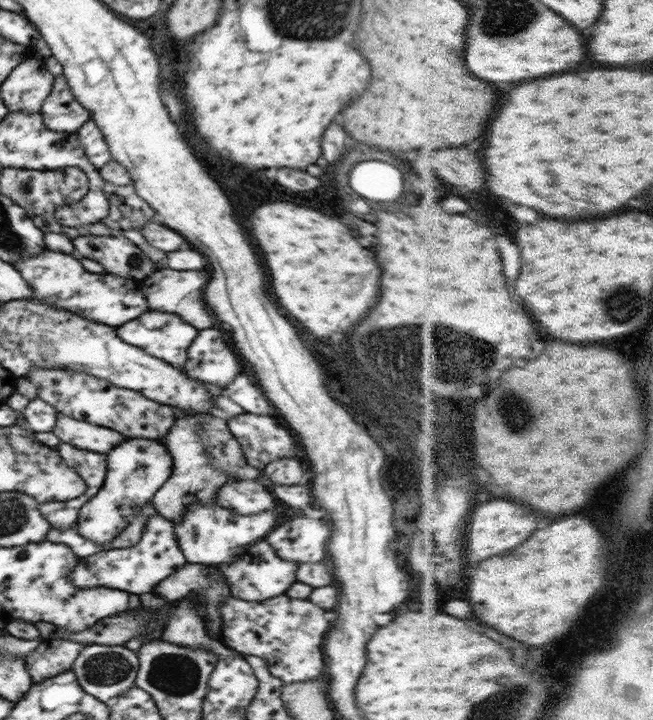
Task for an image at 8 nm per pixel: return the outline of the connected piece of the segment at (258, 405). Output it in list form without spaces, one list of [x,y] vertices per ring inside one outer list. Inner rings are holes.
[[[249,372],[240,374],[229,382],[223,390],[223,396],[241,406],[246,413],[276,416],[276,408],[265,397],[256,379]]]

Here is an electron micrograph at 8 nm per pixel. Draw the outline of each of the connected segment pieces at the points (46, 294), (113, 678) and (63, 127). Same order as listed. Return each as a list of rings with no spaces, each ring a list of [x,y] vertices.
[[[44,250],[40,256],[21,260],[22,262],[16,262],[12,266],[32,286],[34,299],[44,304],[56,304],[58,308],[64,308],[78,316],[82,314],[84,318],[106,326],[122,326],[138,318],[140,314],[148,312],[148,304],[146,298],[142,296],[138,282],[126,282],[122,278],[114,278],[112,274],[86,272],[82,264],[72,256],[48,250]]]
[[[106,644],[85,645],[72,666],[83,690],[107,704],[135,686],[138,669],[139,658],[136,652],[123,645]]]
[[[63,74],[55,77],[50,95],[39,112],[45,127],[54,132],[77,132],[84,121],[90,119],[90,113],[74,99]]]

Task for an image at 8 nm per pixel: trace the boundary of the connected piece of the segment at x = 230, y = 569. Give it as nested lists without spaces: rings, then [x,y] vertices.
[[[268,542],[254,544],[250,550],[246,550],[241,556],[242,558],[239,556],[238,560],[232,564],[220,565],[222,568],[218,566],[218,570],[226,578],[226,586],[229,587],[231,596],[234,598],[260,602],[266,598],[285,594],[286,590],[290,588],[290,584],[296,580],[294,572],[298,566],[294,566],[294,562],[278,560],[274,550],[268,546]]]

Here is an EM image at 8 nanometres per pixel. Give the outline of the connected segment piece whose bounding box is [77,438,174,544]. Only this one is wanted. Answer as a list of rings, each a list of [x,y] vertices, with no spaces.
[[[126,438],[114,450],[106,454],[108,468],[106,478],[100,490],[80,509],[77,520],[77,532],[80,536],[96,542],[108,544],[113,542],[130,521],[136,517],[136,512],[148,504],[160,487],[172,476],[172,455],[162,440],[144,438]]]

